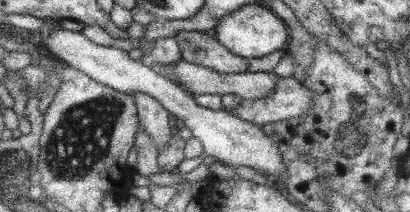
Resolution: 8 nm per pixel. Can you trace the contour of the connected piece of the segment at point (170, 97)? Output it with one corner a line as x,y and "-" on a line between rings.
62,28
52,29
47,38
40,41
40,48
49,51
60,64
64,63
69,67
78,68
92,80
106,84
115,91
151,95
165,111
181,119
184,128
189,129
192,137
200,141
202,153
205,156
211,155
233,168
238,165
250,167
267,176
275,184
281,172
285,170
279,149
271,143
269,137
265,137
261,126
241,121
223,109
211,110
195,104
193,96
189,96
168,78
155,74
145,61
131,59
124,50
96,45
83,36
81,31
75,32

